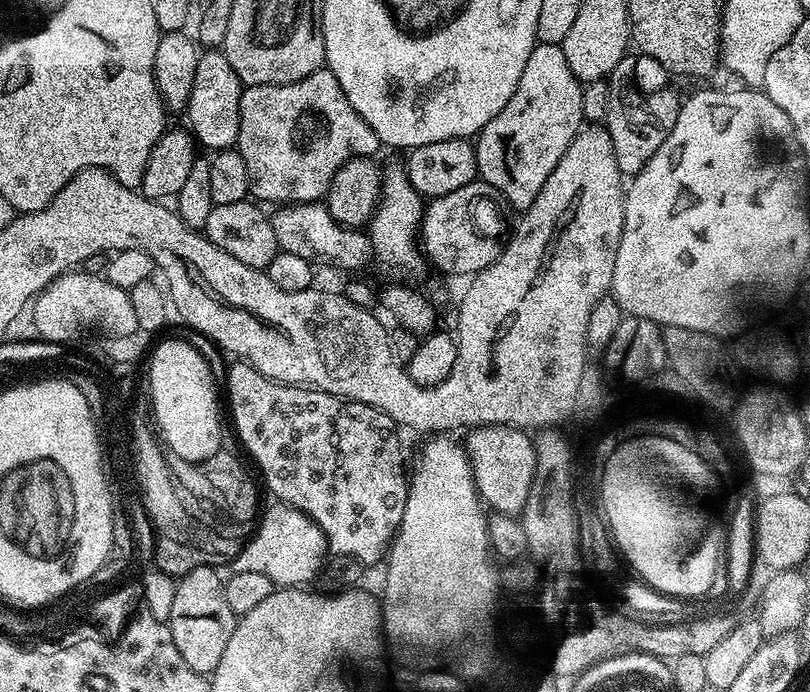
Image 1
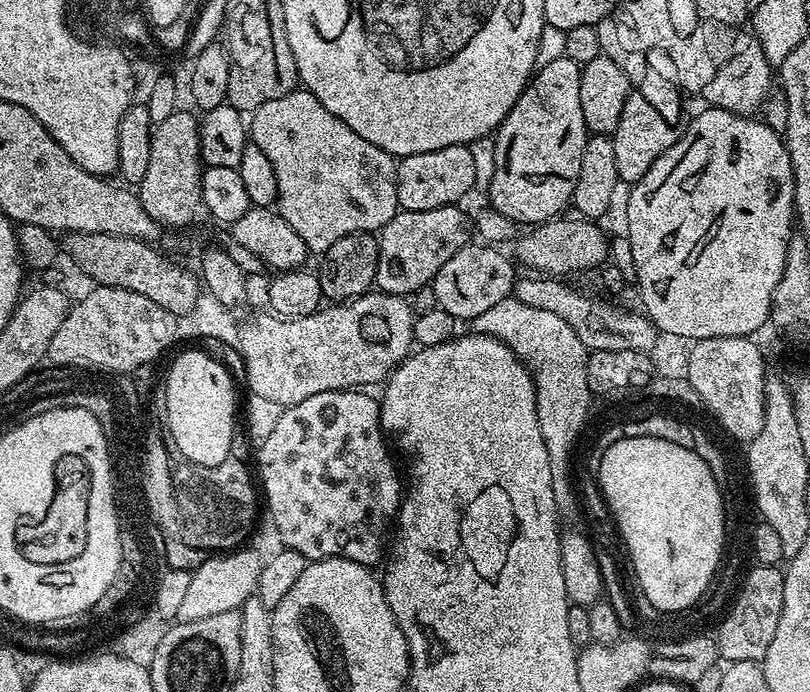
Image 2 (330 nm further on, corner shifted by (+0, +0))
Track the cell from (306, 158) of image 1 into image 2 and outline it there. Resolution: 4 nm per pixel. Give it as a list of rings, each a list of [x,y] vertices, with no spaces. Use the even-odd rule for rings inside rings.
[[[297,90],[274,102],[262,102],[250,116],[250,140],[274,166],[274,178],[278,178],[275,211],[290,222],[309,253],[330,250],[346,234],[379,233],[400,208],[394,157],[374,142],[358,138],[310,91]]]

